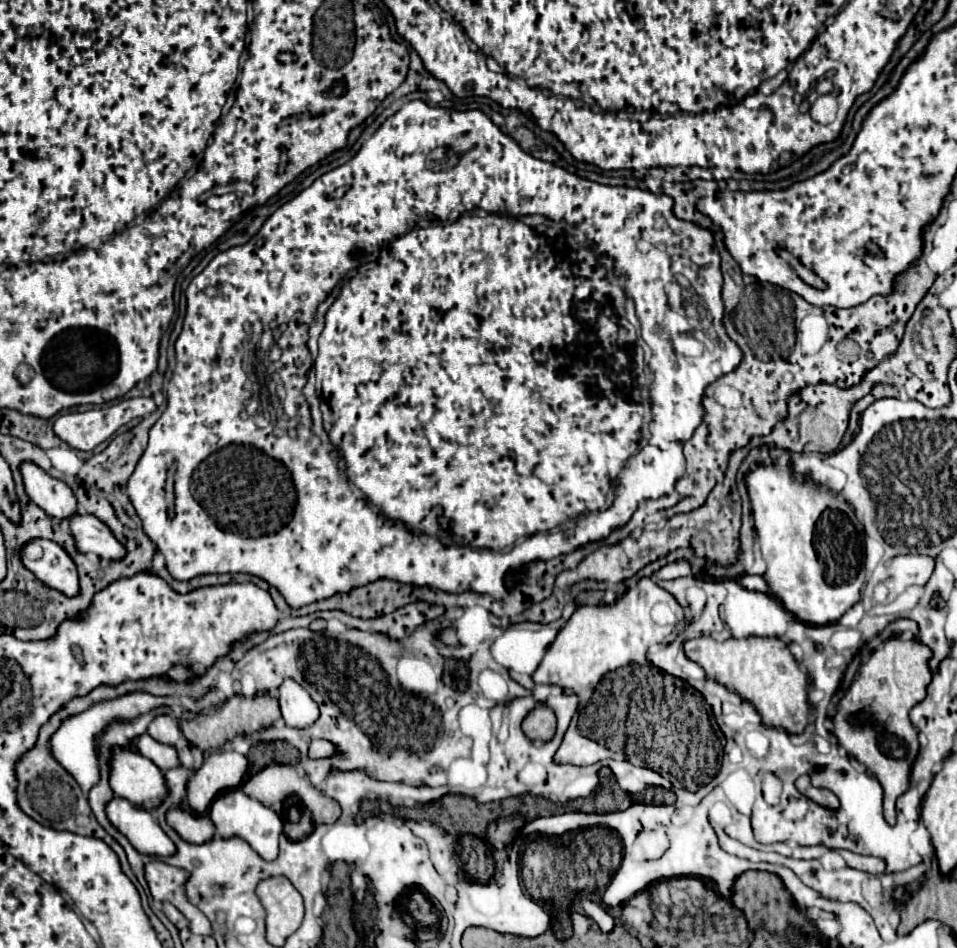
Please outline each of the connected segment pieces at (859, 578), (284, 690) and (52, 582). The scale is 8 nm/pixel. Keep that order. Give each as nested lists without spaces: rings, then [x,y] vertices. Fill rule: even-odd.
[[[757,467],[747,473],[745,481],[767,563],[763,577],[771,593],[803,623],[839,621],[861,599],[865,585],[865,535],[851,505],[821,485],[799,483],[793,479],[791,467]]]
[[[285,679],[285,683],[279,687],[279,705],[283,721],[289,727],[305,729],[319,719],[317,703],[299,683],[293,683],[293,679]]]
[[[39,539],[39,545],[43,547],[43,557],[37,561],[29,561],[27,569],[47,587],[57,589],[67,597],[79,595],[77,567],[73,559],[67,555],[67,551],[61,545],[47,539]]]

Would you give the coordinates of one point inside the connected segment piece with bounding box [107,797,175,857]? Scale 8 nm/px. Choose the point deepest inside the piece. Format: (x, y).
(138, 825)

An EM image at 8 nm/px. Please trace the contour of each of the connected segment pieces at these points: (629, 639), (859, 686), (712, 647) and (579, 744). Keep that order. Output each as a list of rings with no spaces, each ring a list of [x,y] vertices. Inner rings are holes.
[[[643,577],[613,605],[577,607],[573,617],[547,649],[541,665],[533,673],[533,681],[561,685],[563,689],[575,691],[579,699],[591,699],[605,673],[635,661],[647,665],[647,649],[653,643],[663,643],[667,635],[677,631],[683,623],[685,615],[675,597],[661,589],[651,577]]]
[[[901,639],[885,641],[883,649],[875,651],[869,661],[861,665],[859,679],[839,701],[837,715],[833,717],[833,733],[837,735],[839,745],[873,771],[881,783],[885,791],[885,821],[889,825],[895,823],[895,801],[907,791],[909,767],[919,753],[917,731],[909,721],[909,711],[927,697],[927,685],[931,683],[931,657],[931,649],[923,643]]]
[[[697,637],[685,643],[685,655],[699,663],[709,679],[731,687],[745,701],[749,701],[767,725],[783,727],[793,735],[801,735],[809,723],[807,703],[807,675],[799,669],[785,641],[777,637],[745,637],[715,641],[713,637]]]
[[[576,713],[565,733],[565,739],[555,755],[557,763],[573,763],[573,765],[593,765],[597,761],[603,761],[605,755],[613,755],[607,747],[601,747],[601,743],[591,741],[581,735],[577,727]]]

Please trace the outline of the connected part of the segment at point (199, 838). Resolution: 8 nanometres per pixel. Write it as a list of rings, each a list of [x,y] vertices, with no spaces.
[[[173,809],[173,811],[169,811],[167,819],[169,819],[169,825],[171,825],[187,843],[201,845],[201,843],[211,841],[213,835],[215,835],[215,827],[213,827],[213,823],[211,823],[211,819],[209,819],[207,815],[199,817],[199,815],[187,813],[187,811],[183,811],[183,809]]]

